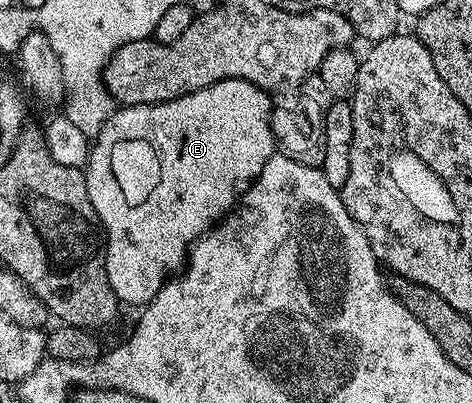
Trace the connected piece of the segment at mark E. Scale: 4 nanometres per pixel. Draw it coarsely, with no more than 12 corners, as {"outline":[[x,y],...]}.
{"outline":[[223,79],[118,108],[84,166],[118,302],[144,307],[275,152]]}

